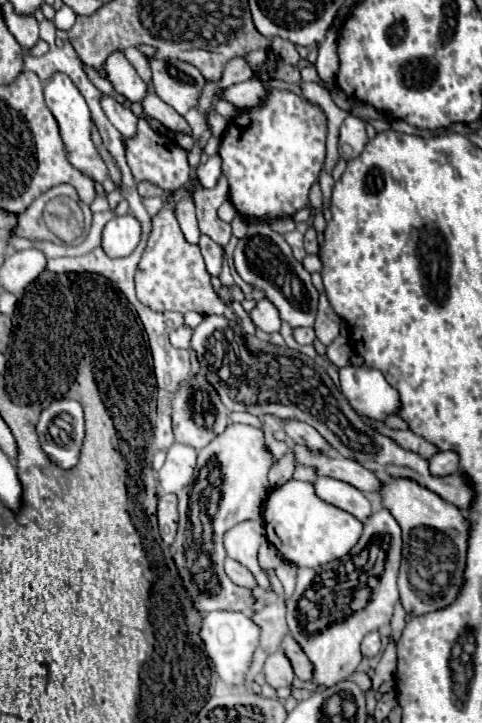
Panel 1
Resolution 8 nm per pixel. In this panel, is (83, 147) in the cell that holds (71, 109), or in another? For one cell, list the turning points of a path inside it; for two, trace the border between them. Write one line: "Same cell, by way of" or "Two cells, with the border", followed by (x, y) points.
Same cell, by way of (78, 128)

